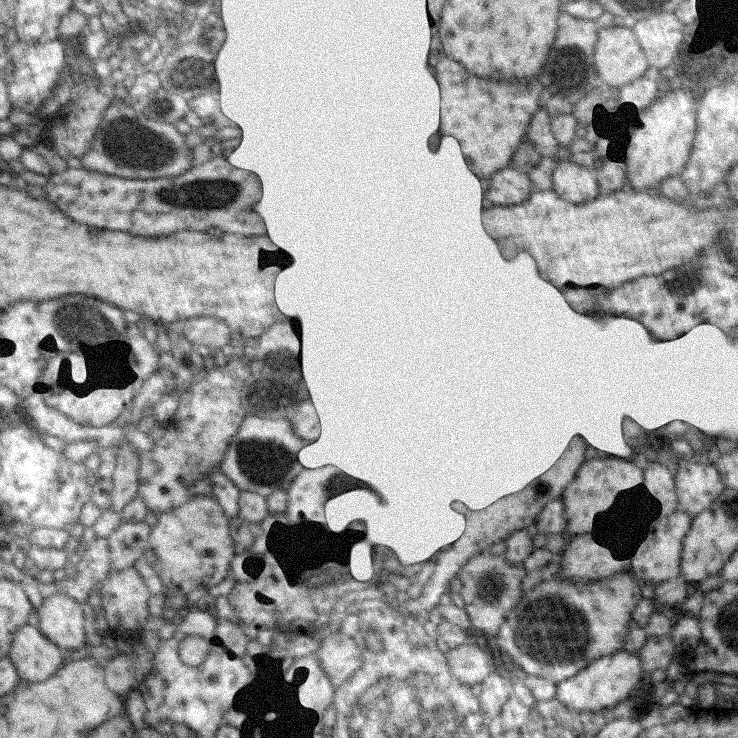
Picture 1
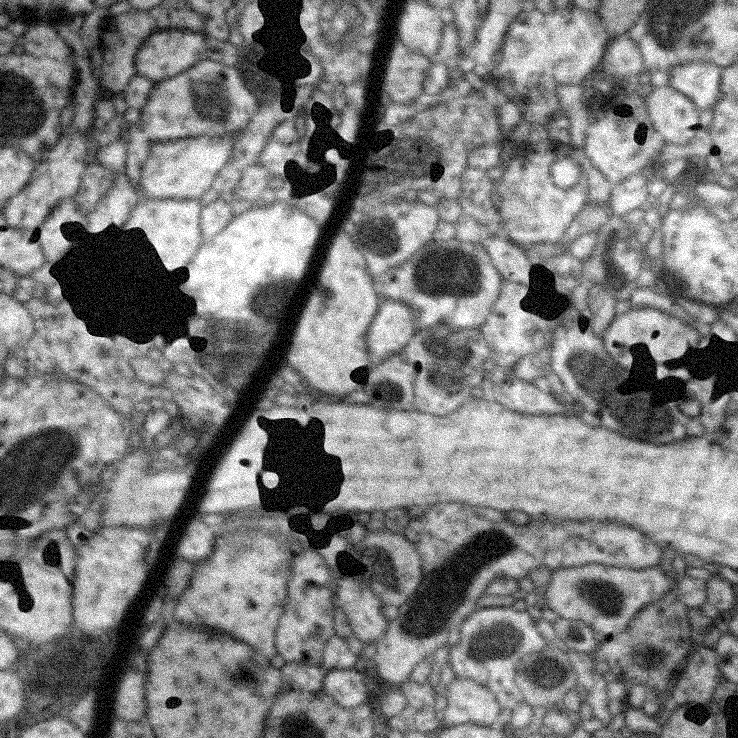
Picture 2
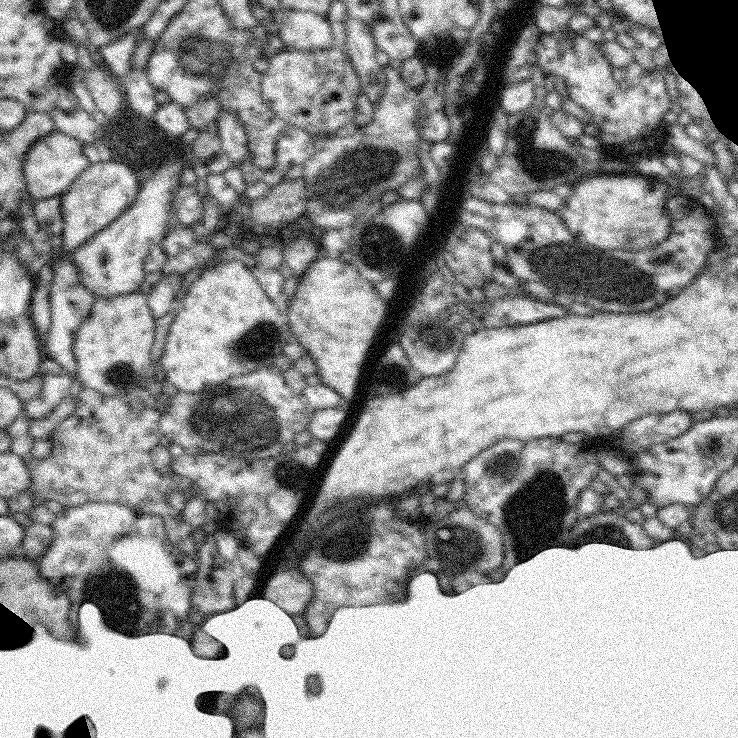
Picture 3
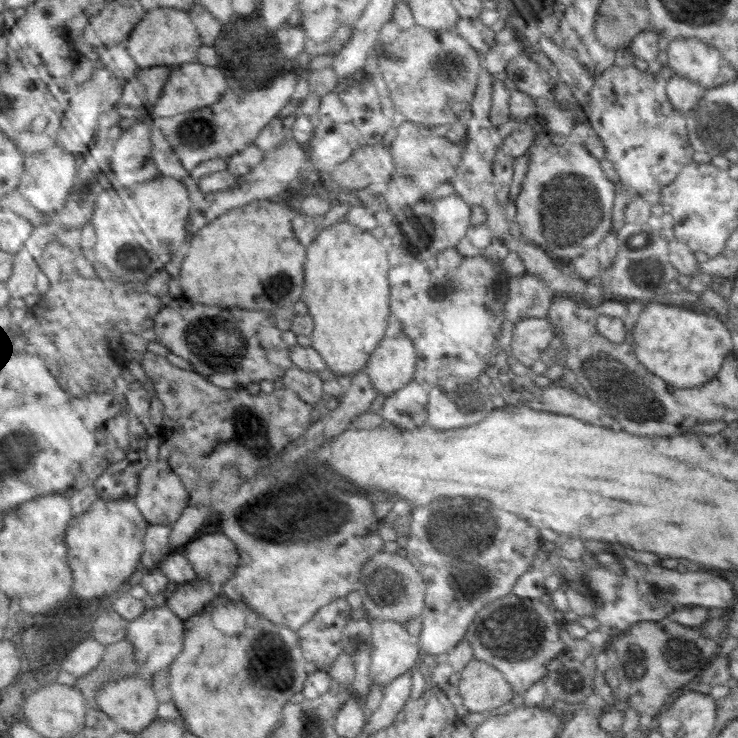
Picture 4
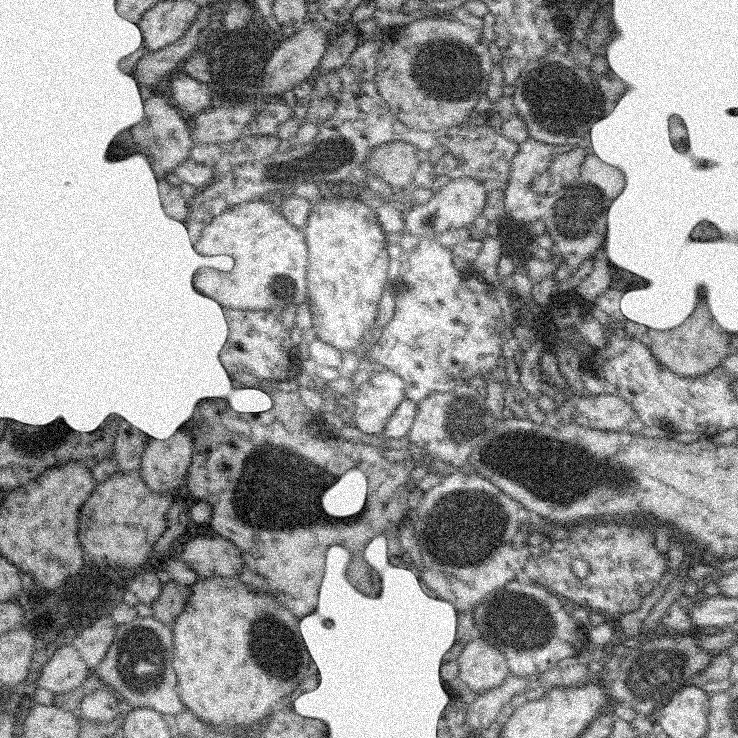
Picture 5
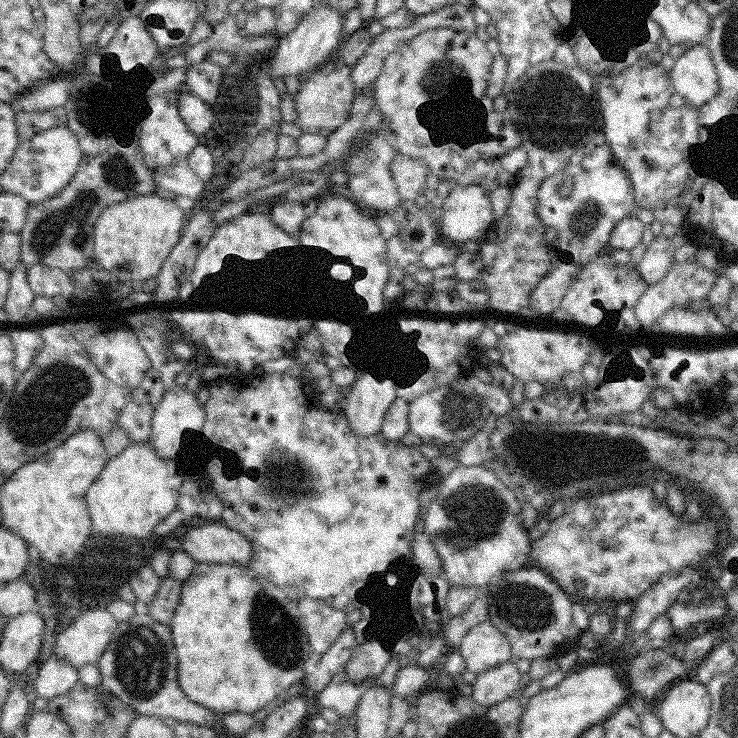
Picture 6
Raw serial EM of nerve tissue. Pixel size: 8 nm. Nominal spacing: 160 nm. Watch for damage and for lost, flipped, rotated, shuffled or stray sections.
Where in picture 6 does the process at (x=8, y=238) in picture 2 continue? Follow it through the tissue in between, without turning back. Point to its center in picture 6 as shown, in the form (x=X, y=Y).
(x=8, y=212)

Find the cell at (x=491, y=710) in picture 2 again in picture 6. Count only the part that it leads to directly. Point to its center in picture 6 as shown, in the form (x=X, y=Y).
(x=486, y=648)

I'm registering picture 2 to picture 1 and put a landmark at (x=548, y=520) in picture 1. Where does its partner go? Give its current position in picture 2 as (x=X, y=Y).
(x=211, y=220)

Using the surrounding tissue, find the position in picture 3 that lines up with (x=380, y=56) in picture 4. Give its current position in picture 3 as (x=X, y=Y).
(x=259, y=86)

